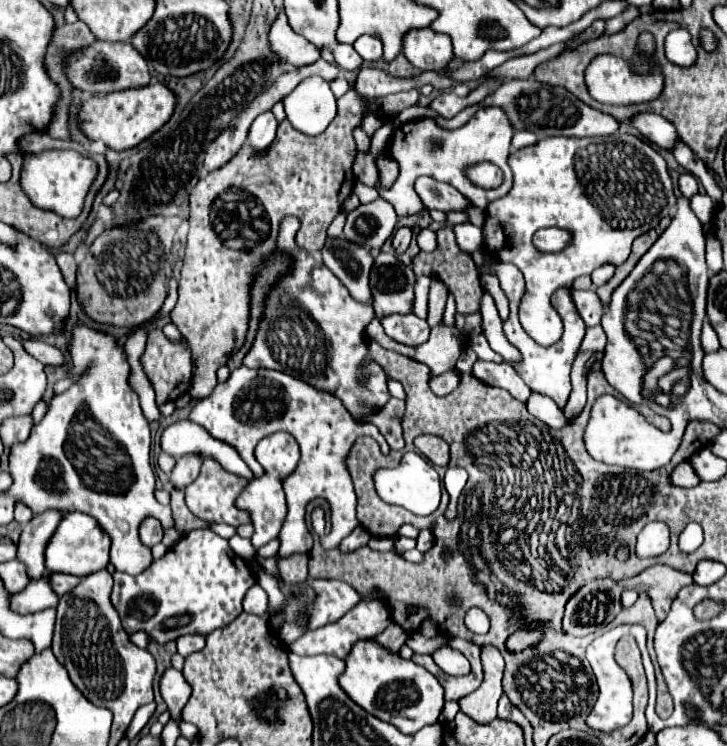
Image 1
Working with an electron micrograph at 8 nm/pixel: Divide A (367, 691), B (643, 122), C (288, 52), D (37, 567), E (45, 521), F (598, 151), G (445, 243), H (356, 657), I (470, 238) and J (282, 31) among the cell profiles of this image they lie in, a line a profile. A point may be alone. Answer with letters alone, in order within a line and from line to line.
A H
B
C J
D E
F
G
I

